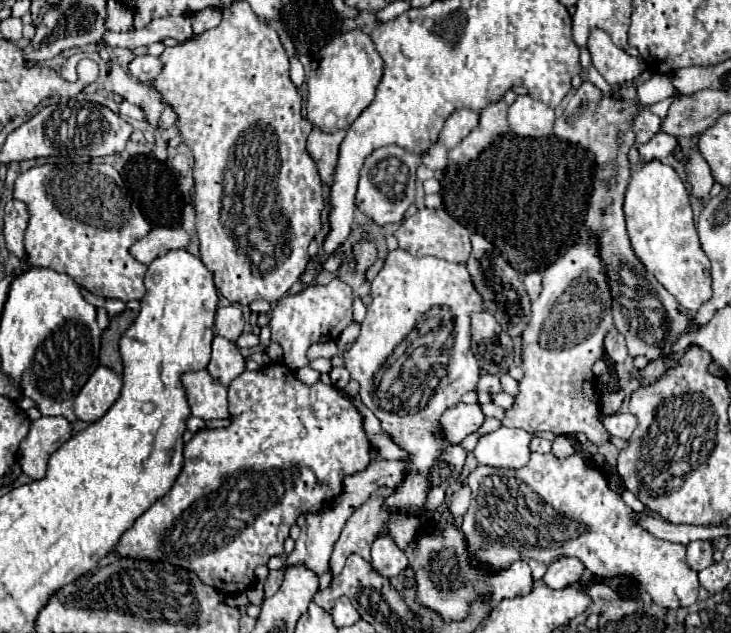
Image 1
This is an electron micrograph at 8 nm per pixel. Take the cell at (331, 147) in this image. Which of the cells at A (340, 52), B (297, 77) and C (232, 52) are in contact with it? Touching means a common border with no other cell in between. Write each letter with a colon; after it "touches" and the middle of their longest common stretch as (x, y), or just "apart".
A: touches (328, 132)
B: apart
C: touches (312, 158)

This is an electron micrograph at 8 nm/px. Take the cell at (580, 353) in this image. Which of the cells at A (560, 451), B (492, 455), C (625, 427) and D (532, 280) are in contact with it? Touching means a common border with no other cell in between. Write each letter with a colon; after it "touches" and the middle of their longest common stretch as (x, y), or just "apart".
A: touches (564, 435)
B: touches (519, 428)
C: touches (606, 428)
D: touches (540, 287)

